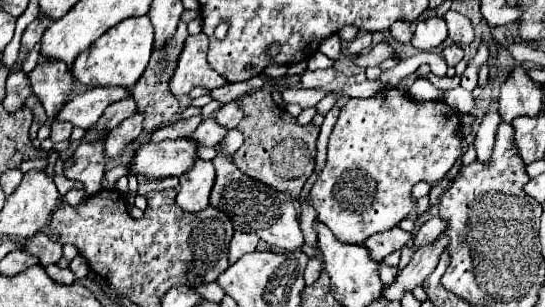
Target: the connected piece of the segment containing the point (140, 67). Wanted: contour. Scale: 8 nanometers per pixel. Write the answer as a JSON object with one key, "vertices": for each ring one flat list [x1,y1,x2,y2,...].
{"vertices":[[147,16,127,18,105,32,89,50,81,52,73,64,73,76,85,86,123,86,133,88,143,70,147,68,153,48,153,26]]}

